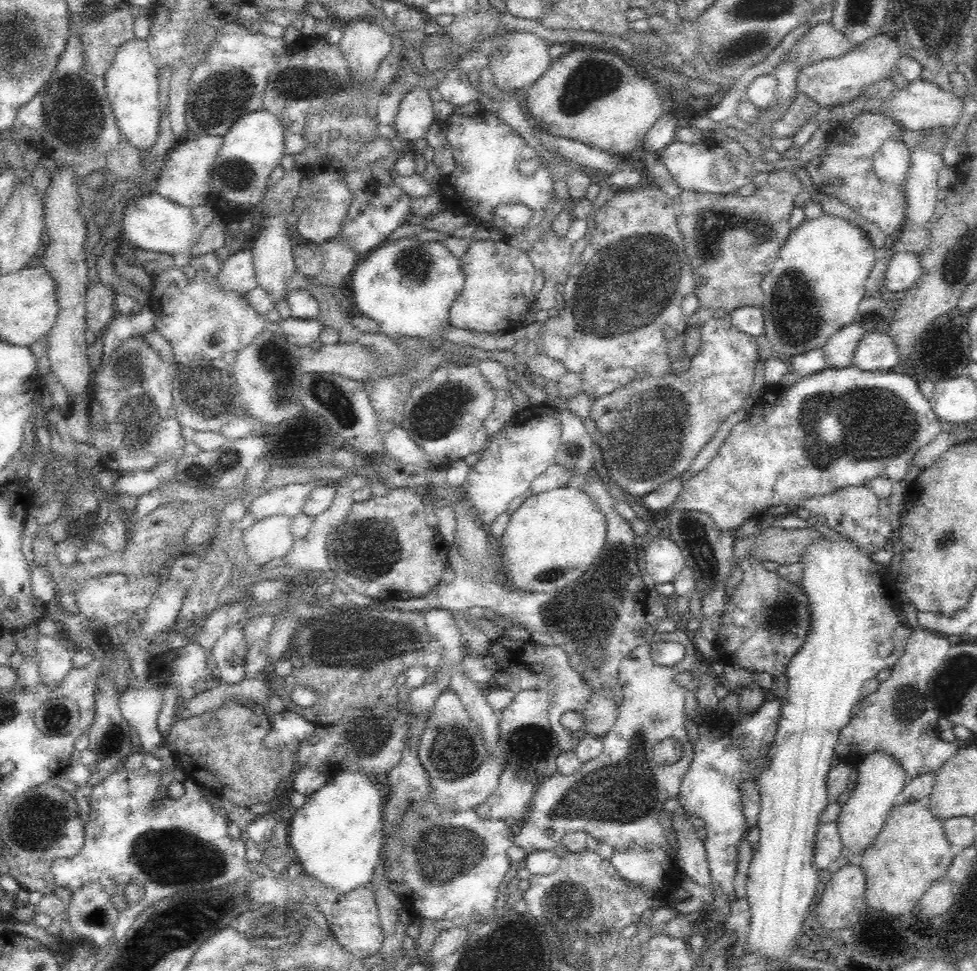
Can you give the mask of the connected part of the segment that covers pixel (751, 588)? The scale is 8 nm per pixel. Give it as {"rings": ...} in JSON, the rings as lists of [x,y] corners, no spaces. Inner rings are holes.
{"rings":[[[740,560],[744,570],[742,582],[734,588],[734,594],[726,596],[726,608],[720,618],[714,650],[722,658],[722,664],[740,664],[754,672],[768,672],[774,678],[772,692],[784,700],[788,694],[788,664],[798,654],[812,626],[812,610],[808,596],[800,584],[786,582],[778,572],[768,572],[758,560]]]}

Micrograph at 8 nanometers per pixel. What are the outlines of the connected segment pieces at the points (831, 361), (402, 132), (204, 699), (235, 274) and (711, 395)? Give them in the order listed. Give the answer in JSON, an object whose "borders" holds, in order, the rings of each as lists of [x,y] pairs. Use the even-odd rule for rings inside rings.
{"borders":[[[[854,322],[850,326],[838,330],[838,334],[834,334],[822,348],[826,366],[838,368],[838,370],[848,368],[852,364],[852,356],[858,350],[864,334],[866,334],[864,328],[860,328],[860,324],[854,324]]],[[[414,86],[410,90],[400,110],[394,118],[394,128],[398,132],[398,140],[402,142],[420,142],[426,138],[428,128],[434,124],[434,110],[432,110],[432,98],[426,92],[426,86]]],[[[244,678],[240,684],[222,684],[220,682],[218,686],[202,692],[202,694],[196,694],[188,702],[180,702],[176,716],[182,720],[190,720],[208,710],[220,708],[222,704],[230,702],[232,698],[236,698],[238,702],[250,700],[250,702],[258,702],[260,706],[264,706],[266,698],[270,696],[270,686],[266,682],[268,680],[264,680],[264,678]]],[[[236,248],[234,254],[224,262],[216,286],[224,292],[238,292],[242,296],[258,288],[252,250]]],[[[712,318],[702,324],[702,338],[698,352],[692,356],[692,362],[686,374],[666,372],[662,376],[636,376],[628,384],[620,386],[612,394],[596,398],[592,404],[590,418],[596,422],[602,432],[600,448],[602,458],[608,472],[614,476],[612,482],[622,492],[644,498],[666,482],[682,476],[682,472],[694,466],[694,460],[700,456],[700,450],[714,438],[714,434],[722,428],[728,416],[742,412],[744,400],[756,394],[752,390],[754,370],[760,362],[760,348],[754,336],[746,336],[740,332],[730,318]]]]}

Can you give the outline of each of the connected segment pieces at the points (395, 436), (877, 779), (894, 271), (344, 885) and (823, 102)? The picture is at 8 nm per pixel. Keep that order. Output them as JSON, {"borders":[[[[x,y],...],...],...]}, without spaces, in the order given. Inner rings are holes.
{"borders":[[[[394,428],[384,436],[384,448],[386,452],[400,460],[402,464],[412,464],[420,468],[430,468],[424,450],[410,438],[410,434],[404,428]]],[[[874,752],[868,754],[864,760],[858,762],[858,780],[852,790],[850,800],[842,806],[840,818],[838,818],[838,832],[840,832],[840,842],[842,842],[842,856],[850,858],[854,854],[864,854],[874,840],[880,836],[884,824],[888,822],[890,810],[898,804],[898,798],[902,794],[902,788],[906,786],[908,778],[902,766],[884,752]]],[[[896,252],[886,270],[886,290],[888,294],[908,292],[922,276],[920,258],[910,252]]],[[[300,770],[294,776],[294,790],[306,796],[306,804],[294,812],[290,826],[290,850],[298,860],[298,866],[316,878],[322,886],[336,890],[340,894],[352,892],[360,886],[372,886],[374,870],[378,860],[382,860],[380,850],[384,850],[384,786],[366,778],[364,774],[340,774],[334,780],[328,780],[320,770]]],[[[878,34],[870,40],[866,40],[860,46],[854,46],[848,50],[848,54],[842,54],[838,58],[826,58],[820,62],[814,62],[808,68],[802,68],[798,74],[798,94],[808,94],[810,100],[814,100],[820,108],[846,108],[852,106],[852,100],[862,96],[866,88],[892,78],[896,74],[898,62],[902,58],[902,48],[896,44],[896,40],[888,38],[886,34]]]]}

